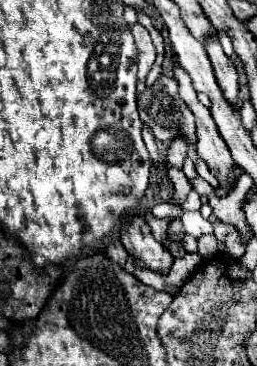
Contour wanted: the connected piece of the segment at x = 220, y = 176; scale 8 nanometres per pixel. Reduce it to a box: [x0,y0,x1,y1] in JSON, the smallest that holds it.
[174,63,236,191]

